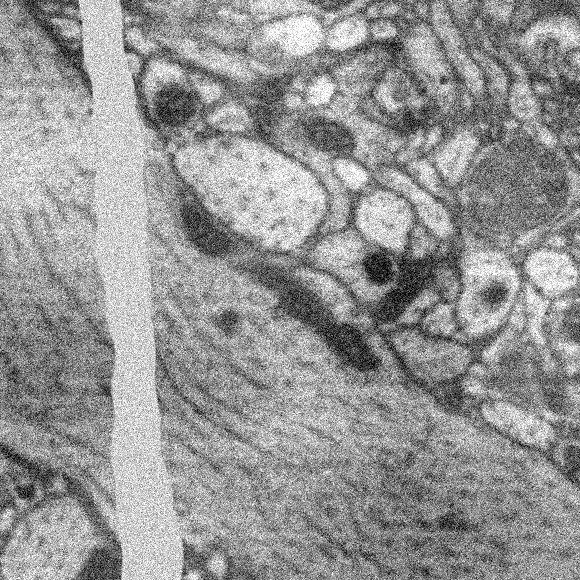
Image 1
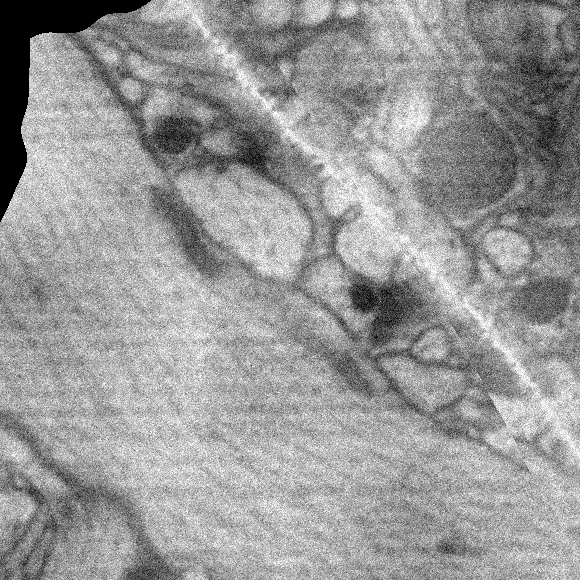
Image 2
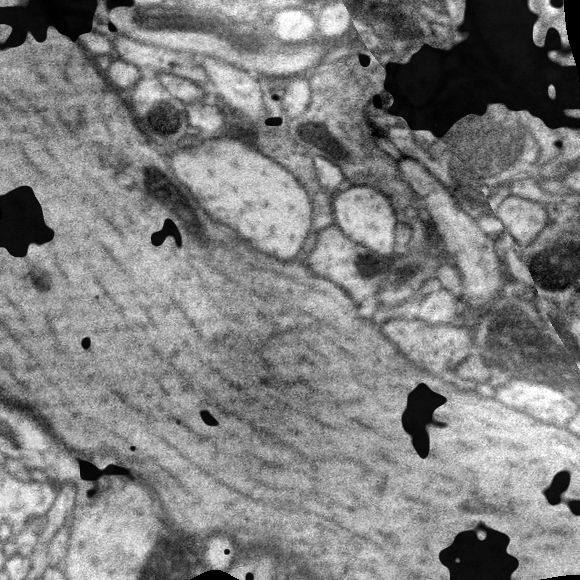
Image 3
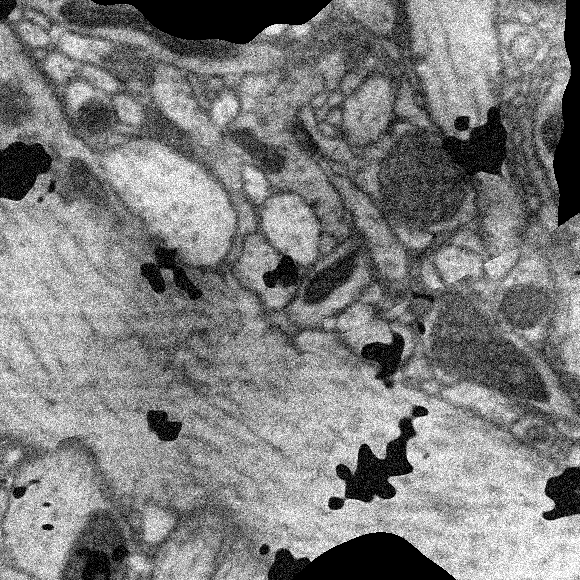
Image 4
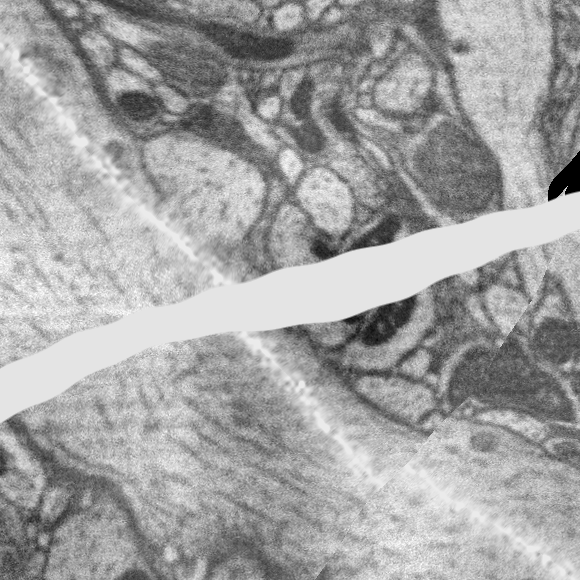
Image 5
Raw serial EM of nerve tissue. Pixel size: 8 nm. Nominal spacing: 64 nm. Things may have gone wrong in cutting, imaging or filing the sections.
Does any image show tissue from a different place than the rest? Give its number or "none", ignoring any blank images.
none

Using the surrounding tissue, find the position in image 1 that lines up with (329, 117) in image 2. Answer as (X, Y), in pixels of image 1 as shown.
(377, 137)

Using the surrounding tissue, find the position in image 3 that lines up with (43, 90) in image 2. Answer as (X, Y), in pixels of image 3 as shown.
(31, 81)

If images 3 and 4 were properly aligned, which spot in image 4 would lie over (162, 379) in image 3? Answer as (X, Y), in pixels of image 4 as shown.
(74, 372)

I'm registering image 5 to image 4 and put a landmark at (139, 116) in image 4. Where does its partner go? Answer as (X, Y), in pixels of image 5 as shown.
(189, 109)

